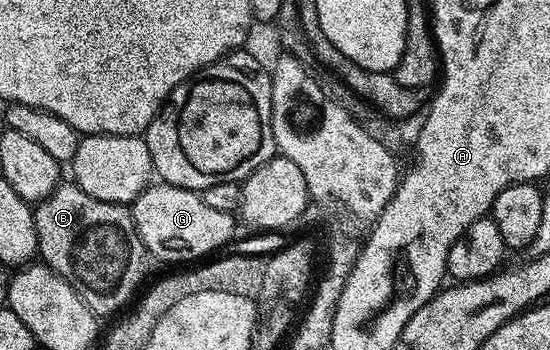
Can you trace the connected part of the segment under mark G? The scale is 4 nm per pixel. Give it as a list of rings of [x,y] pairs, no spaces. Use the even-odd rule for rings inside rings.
[[[152,183],[130,206],[139,238],[152,258],[195,263],[214,254],[235,233],[236,218],[225,211],[201,203],[198,192],[162,183]],[[207,253],[207,254],[206,254]],[[199,257],[199,258],[198,258]]]

